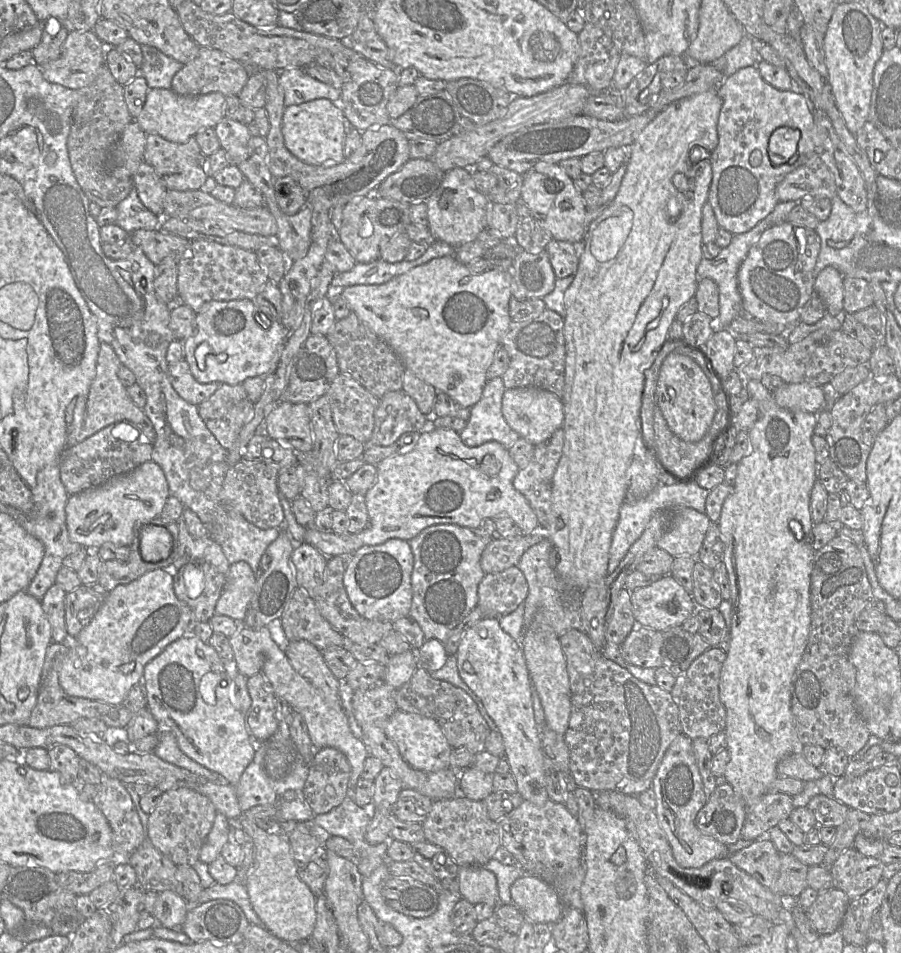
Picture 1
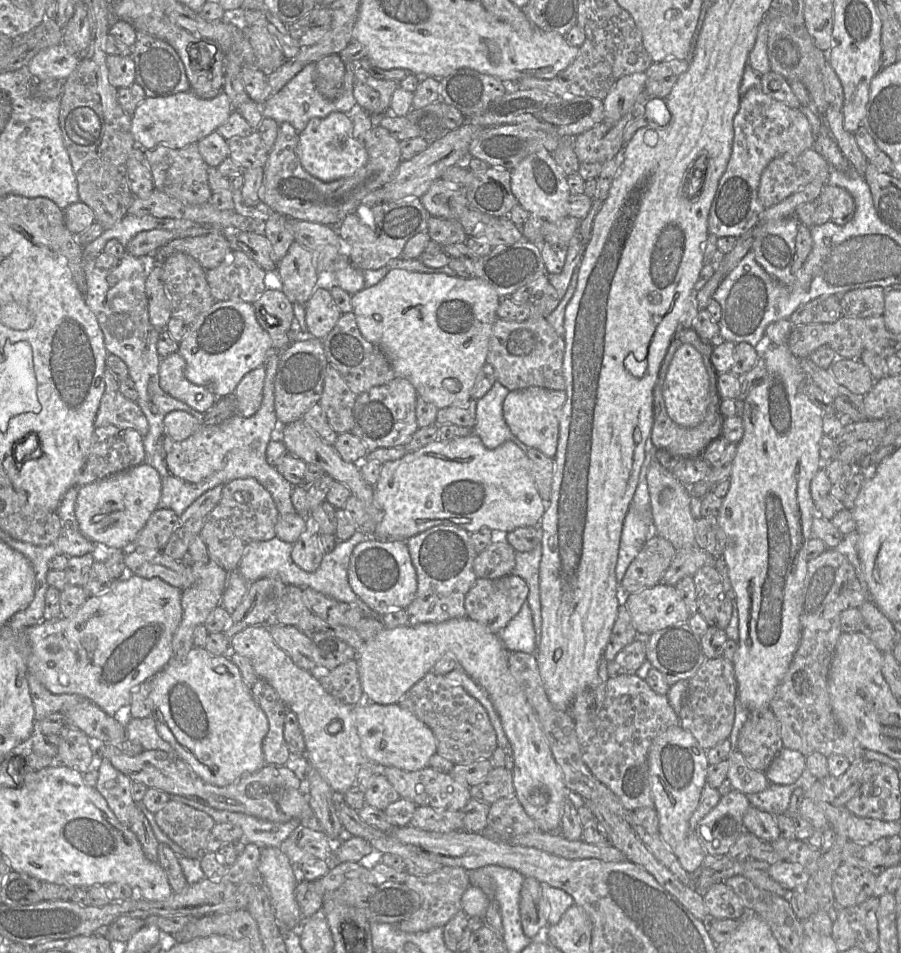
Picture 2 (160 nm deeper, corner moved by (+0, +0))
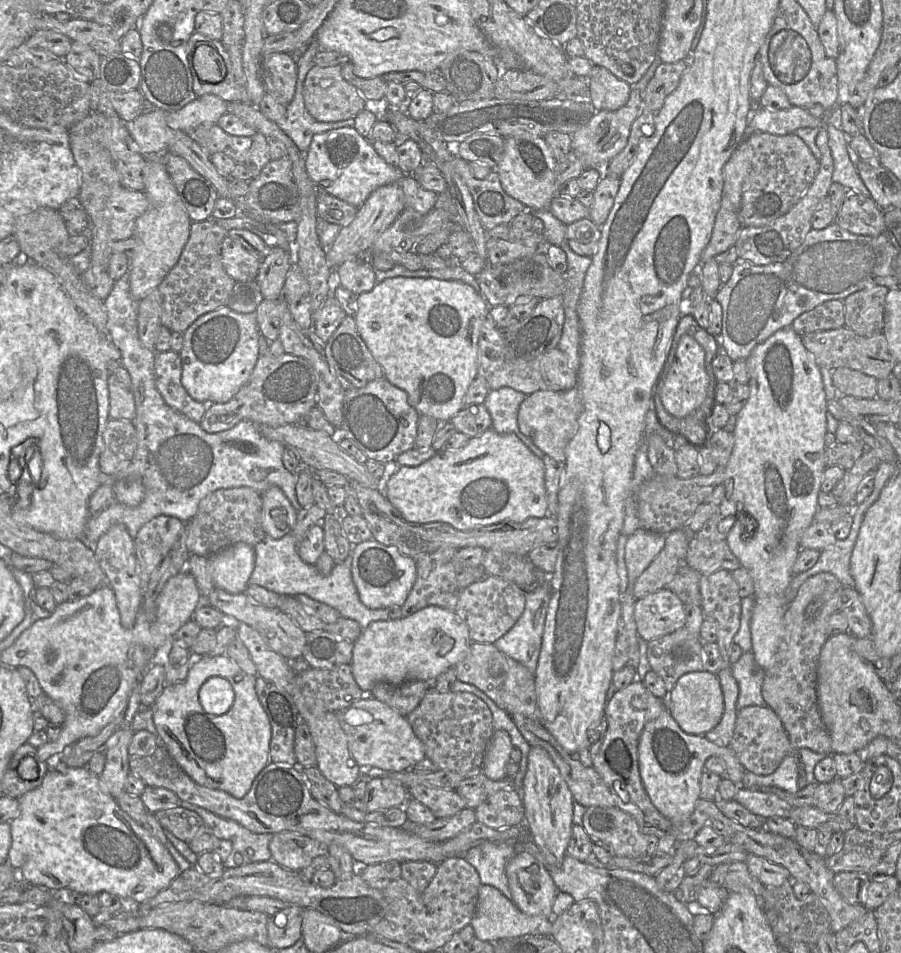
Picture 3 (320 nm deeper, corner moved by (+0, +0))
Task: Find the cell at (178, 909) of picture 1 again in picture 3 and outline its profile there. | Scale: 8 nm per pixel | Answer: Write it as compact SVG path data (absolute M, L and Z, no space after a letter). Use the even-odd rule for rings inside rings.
M86 766L70 767L59 771L49 769L42 784L20 796L18 802L19 814L10 821L12 843L8 853L7 863L14 870L18 871L20 877L22 877L27 884L45 886L54 892L75 890L82 895L99 895L102 892L108 892L123 898L127 902L127 906L134 906L149 900L160 891L167 889L181 872L167 847L157 840L145 827L127 815L119 807L116 799L105 789L100 776L93 774Z

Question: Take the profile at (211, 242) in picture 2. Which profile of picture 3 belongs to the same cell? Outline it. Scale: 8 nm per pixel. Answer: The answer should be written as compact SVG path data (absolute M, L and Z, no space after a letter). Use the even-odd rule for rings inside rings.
M227 235L222 242L221 256L225 271L237 283L255 281L263 255L250 252Z

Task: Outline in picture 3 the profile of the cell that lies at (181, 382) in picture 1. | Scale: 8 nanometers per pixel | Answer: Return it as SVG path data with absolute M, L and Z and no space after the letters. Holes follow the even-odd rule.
M173 350L156 353L154 368L156 388L165 403L190 420L200 423L208 405L194 400L182 386L180 354Z

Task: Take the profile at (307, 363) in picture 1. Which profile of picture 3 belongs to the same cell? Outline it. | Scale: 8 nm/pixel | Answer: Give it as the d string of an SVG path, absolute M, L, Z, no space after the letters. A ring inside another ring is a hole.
M260 333L259 356L249 379L228 402L208 404L199 423L205 432L229 430L242 420L272 427L297 424L317 405L317 378L313 367L304 358L292 354L273 356L269 349L271 342Z

